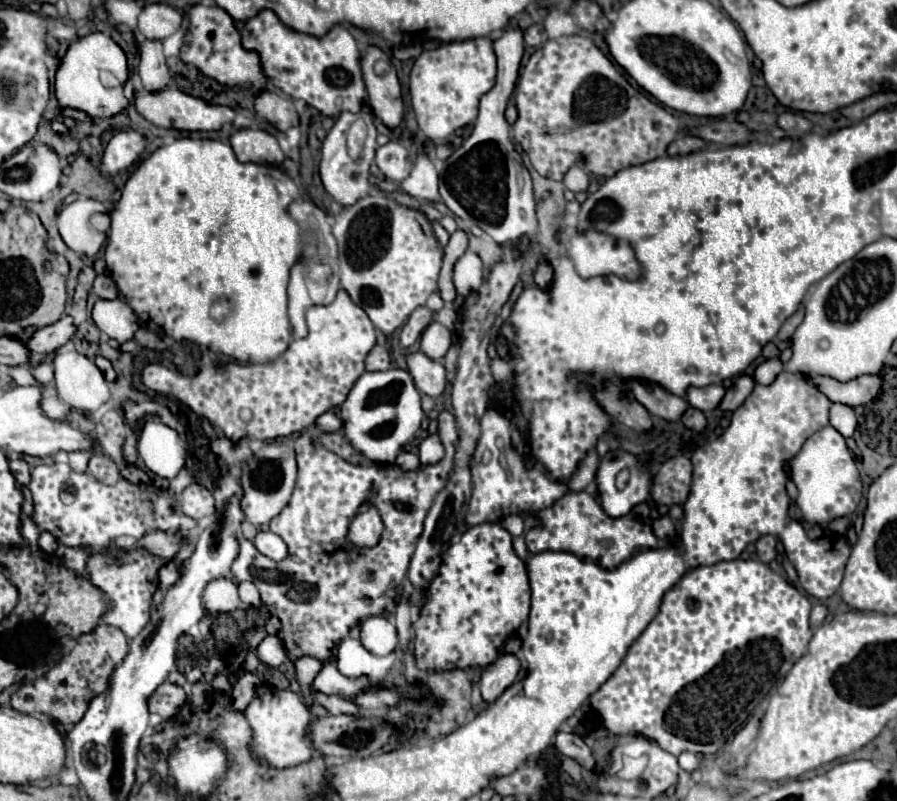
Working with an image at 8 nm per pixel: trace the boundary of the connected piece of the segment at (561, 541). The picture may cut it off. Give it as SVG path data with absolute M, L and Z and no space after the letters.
M566 492L554 506L538 512L542 526L526 532L526 546L532 554L538 552L570 552L580 558L590 558L600 562L604 568L618 568L622 562L630 560L638 550L650 550L658 546L658 538L654 538L652 526L640 522L632 516L610 518L602 506L588 492Z

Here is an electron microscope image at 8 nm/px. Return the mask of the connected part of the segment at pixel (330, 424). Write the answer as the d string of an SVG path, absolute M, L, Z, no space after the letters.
M334 410L324 412L318 420L316 420L316 430L318 432L336 432L342 428L342 420L338 418L338 414Z

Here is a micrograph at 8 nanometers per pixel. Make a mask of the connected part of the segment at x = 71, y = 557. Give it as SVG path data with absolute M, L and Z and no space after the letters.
M60 546L60 550L56 554L62 558L62 562L64 562L66 568L74 570L82 578L90 578L88 570L86 570L86 562L90 558L90 548L88 546L76 546L76 548Z

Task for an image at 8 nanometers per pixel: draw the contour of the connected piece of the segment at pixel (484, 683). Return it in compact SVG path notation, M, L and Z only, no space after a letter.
M504 654L494 664L490 664L479 681L483 700L488 703L494 702L508 686L512 686L512 682L518 676L518 670L520 660L514 654Z

